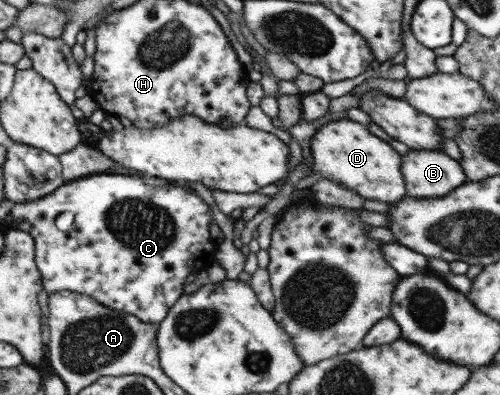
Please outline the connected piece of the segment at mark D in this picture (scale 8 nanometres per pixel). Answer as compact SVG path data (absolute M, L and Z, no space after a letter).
M352 120L331 121L326 125L318 125L311 140L311 155L313 157L312 173L295 185L295 191L311 189L318 177L332 182L338 180L347 189L352 189L364 199L394 203L406 196L404 176L400 170L402 156L390 148L384 140L368 132L366 125Z

